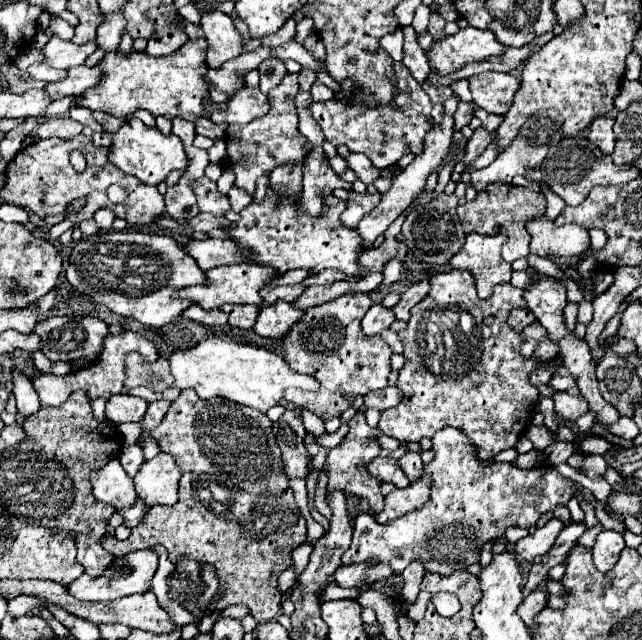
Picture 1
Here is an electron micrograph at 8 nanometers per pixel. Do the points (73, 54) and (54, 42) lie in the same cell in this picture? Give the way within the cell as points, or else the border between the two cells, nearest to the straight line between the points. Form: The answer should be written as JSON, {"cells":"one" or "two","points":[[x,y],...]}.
{"cells":"one","points":[[64,47]]}

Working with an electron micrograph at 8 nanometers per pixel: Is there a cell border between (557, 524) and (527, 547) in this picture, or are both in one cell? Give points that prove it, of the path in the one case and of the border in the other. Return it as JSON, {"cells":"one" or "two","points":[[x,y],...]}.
{"cells":"one","points":[[541,536]]}

